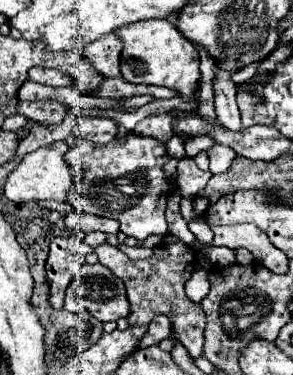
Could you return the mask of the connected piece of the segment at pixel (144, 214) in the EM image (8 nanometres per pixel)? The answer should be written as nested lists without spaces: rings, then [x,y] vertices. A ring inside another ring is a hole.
[[[135,135],[125,143],[111,141],[107,145],[77,141],[77,145],[65,153],[65,161],[75,173],[73,189],[67,195],[67,203],[71,203],[75,211],[117,219],[121,231],[137,241],[149,235],[167,235],[165,205],[173,189],[163,175],[163,165],[167,163],[163,143]]]

